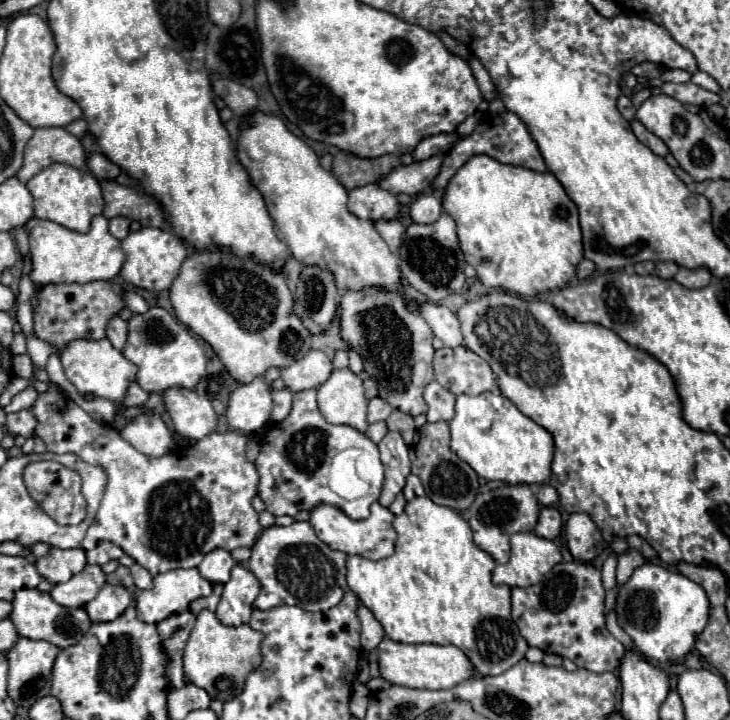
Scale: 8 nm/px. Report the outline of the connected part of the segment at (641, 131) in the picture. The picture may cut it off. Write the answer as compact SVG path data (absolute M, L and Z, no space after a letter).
M633 120L631 128L633 128L633 134L639 138L639 142L649 146L657 156L667 156L669 154L669 148L665 146L665 142L661 142L661 138L657 138L653 132L649 132L639 120Z

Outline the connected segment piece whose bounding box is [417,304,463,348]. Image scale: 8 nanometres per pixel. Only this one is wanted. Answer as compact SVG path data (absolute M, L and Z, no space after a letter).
M421 304L417 310L427 320L427 324L433 330L433 334L437 338L441 338L445 346L455 348L455 346L463 344L461 326L457 322L457 316L449 308L435 306L435 304Z

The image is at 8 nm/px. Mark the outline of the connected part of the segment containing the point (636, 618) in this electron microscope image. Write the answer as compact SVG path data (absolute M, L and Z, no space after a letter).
M643 564L633 572L629 582L619 588L615 612L619 626L631 636L645 658L675 662L693 650L697 636L707 624L709 600L705 590L687 576L665 566Z

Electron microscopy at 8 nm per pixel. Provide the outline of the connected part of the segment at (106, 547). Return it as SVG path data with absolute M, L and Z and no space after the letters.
M99 542L93 550L87 552L87 562L89 564L105 564L109 560L119 560L123 556L123 550L115 546L113 542Z

